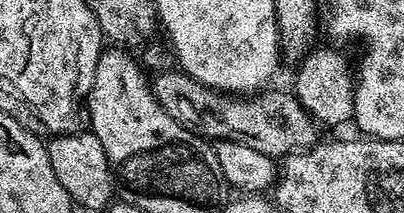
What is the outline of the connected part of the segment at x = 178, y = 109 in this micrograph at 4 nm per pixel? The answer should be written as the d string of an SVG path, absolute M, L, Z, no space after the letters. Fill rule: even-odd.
M180 69L161 71L152 80L151 86L159 105L163 105L163 109L171 113L175 121L210 140L230 139L241 145L248 145L259 153L267 153L274 161L311 149L319 142L318 120L309 115L296 94L288 90L266 89L248 97L238 97L233 93L214 91L212 87L195 81Z

